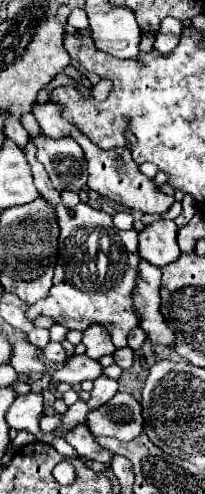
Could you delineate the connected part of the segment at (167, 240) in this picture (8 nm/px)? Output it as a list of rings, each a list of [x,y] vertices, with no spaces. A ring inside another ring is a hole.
[[[154,221],[138,235],[138,253],[144,261],[164,267],[180,257],[176,243],[176,223],[174,221]]]

